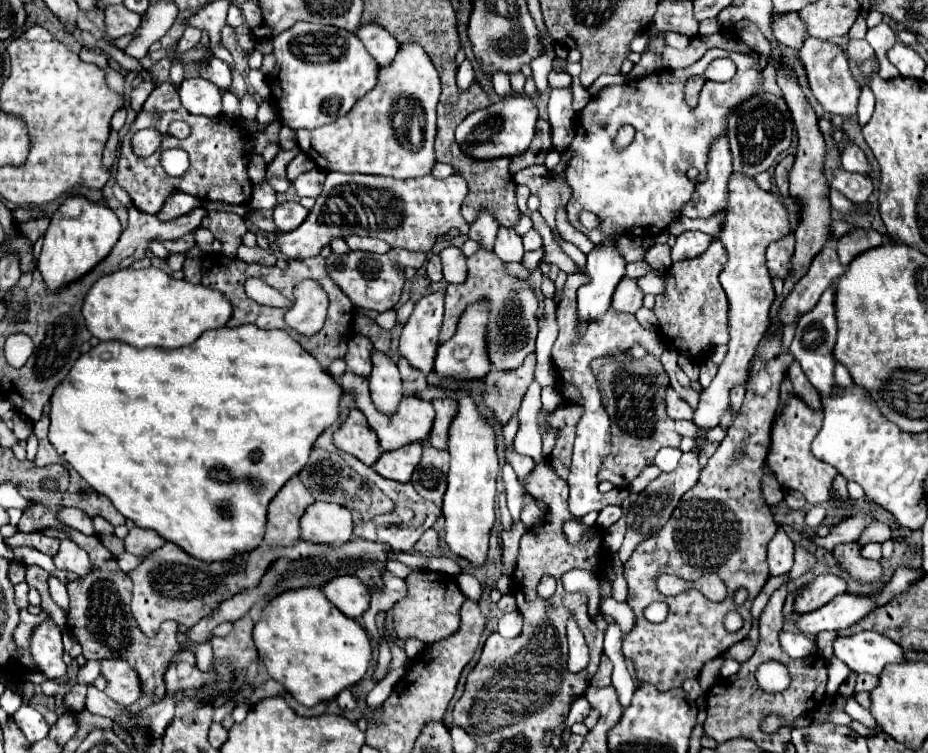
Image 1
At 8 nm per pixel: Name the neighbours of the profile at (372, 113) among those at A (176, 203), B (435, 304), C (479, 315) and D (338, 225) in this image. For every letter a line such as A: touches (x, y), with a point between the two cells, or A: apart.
A: apart
B: apart
C: apart
D: touches (377, 174)

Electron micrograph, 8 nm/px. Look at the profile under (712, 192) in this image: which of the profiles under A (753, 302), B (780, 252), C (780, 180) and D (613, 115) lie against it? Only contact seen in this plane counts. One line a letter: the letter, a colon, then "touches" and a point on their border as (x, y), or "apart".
A: touches (728, 190)
B: apart
C: apart
D: touches (706, 171)

